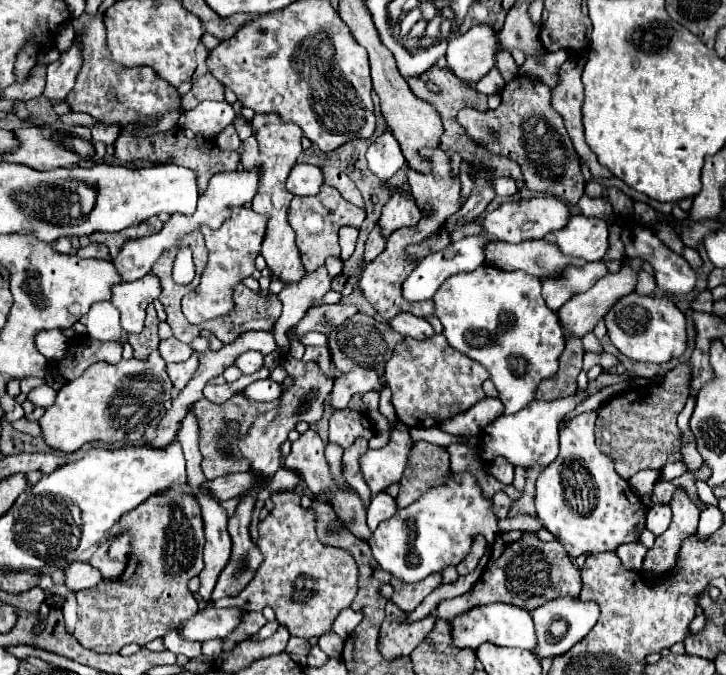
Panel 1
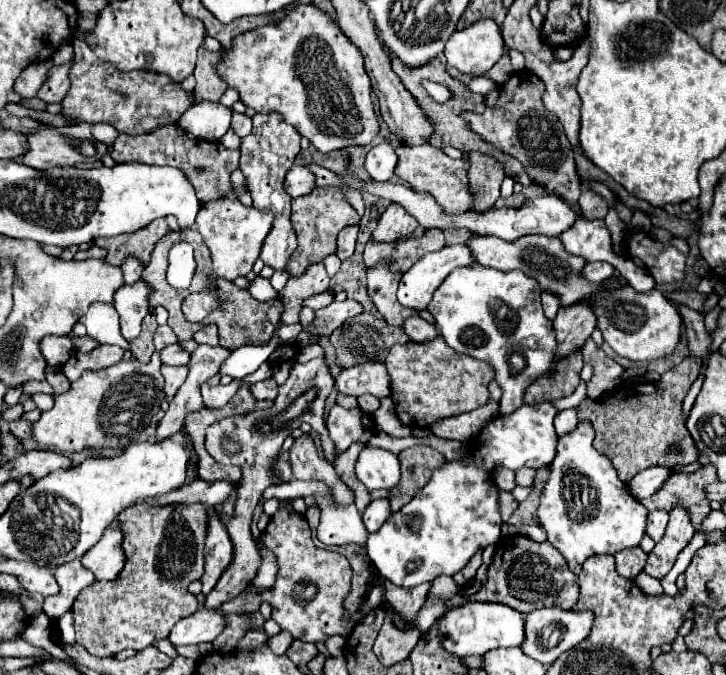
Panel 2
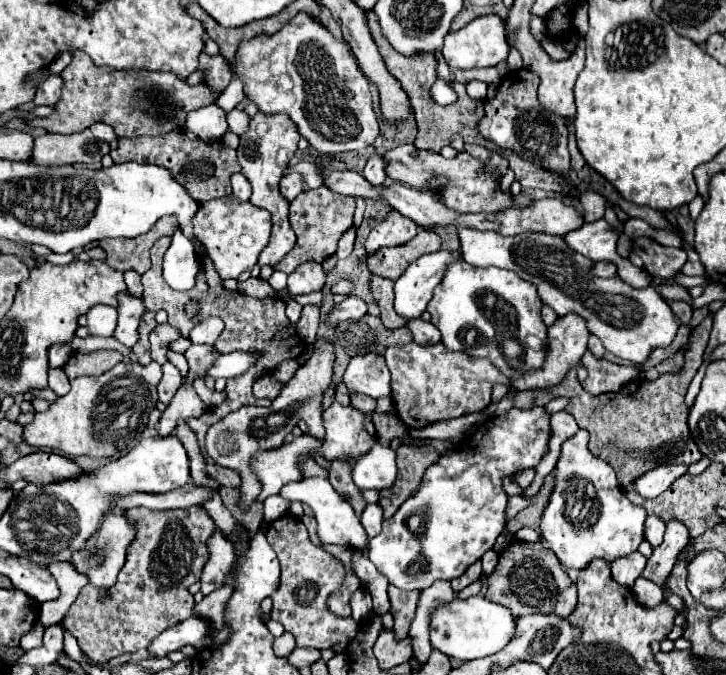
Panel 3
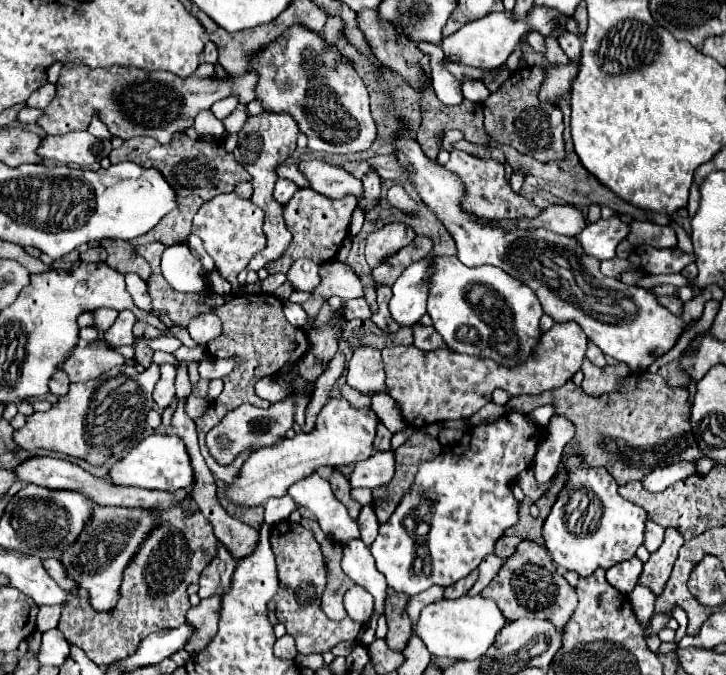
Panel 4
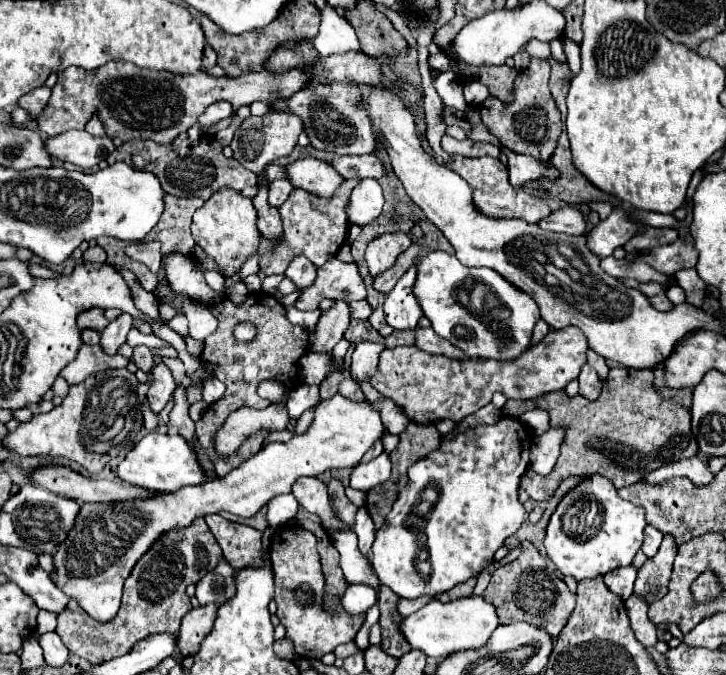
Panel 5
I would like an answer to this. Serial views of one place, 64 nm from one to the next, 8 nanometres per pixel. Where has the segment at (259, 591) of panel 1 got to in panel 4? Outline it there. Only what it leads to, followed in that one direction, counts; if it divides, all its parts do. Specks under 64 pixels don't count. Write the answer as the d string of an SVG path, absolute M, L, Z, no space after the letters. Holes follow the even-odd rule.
M280 522L274 526L272 536L272 552L276 559L280 592L276 594L276 616L282 623L287 634L296 640L296 648L300 654L322 654L332 650L336 644L344 640L354 640L362 624L354 622L352 618L344 618L334 622L326 618L324 610L320 608L320 598L326 586L326 566L314 534L296 522Z

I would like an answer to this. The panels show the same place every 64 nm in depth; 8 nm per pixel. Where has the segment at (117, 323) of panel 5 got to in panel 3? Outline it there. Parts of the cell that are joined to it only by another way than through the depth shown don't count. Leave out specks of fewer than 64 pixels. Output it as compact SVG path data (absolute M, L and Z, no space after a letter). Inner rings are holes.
M130 294L120 296L120 306L118 306L118 326L114 330L114 338L122 342L124 346L134 346L138 340L138 324L144 314L144 304L142 300L136 300Z

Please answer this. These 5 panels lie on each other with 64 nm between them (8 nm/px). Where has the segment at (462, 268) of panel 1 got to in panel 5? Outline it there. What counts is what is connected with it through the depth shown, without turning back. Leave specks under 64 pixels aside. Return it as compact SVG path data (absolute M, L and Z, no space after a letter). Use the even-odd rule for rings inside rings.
M410 266L404 276L398 280L394 290L384 300L384 314L386 324L390 324L394 330L408 330L416 328L418 320L422 318L420 304L412 296L412 284L416 278L416 268Z

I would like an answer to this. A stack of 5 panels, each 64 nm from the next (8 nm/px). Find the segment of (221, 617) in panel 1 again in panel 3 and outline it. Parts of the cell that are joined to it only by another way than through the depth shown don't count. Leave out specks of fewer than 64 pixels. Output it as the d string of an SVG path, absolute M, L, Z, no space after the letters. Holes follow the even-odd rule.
M192 616L164 632L160 632L146 648L144 652L144 658L162 658L174 650L180 650L182 646L188 646L188 644L196 644L200 640L206 638L206 634L210 632L210 626L198 618L198 616Z

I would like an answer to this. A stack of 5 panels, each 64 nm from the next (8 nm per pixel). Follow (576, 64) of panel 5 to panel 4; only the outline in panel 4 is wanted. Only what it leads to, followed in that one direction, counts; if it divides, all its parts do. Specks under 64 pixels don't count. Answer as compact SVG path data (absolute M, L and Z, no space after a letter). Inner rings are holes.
M564 32L564 34L558 38L558 44L560 44L560 48L564 50L564 54L566 54L572 62L580 62L580 40L578 40L576 34Z

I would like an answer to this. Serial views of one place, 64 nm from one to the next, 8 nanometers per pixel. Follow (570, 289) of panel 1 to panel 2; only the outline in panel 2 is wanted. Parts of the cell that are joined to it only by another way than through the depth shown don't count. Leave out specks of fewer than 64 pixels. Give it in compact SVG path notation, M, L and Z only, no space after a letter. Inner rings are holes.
M588 262L582 272L590 282L602 282L614 276L614 266L608 262ZM542 292L542 306L544 306L544 316L548 320L554 320L556 312L558 312L558 300L556 300L556 296Z

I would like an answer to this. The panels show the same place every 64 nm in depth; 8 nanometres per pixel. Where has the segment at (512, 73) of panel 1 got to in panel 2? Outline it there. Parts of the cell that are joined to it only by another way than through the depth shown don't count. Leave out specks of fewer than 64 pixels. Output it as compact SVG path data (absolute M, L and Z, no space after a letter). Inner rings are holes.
M504 54L502 58L500 58L500 62L498 64L494 64L494 68L492 70L488 70L486 74L484 74L484 78L490 78L490 80L494 80L498 86L504 82L504 80L508 80L508 76L512 74L512 66L510 66L510 56L508 54Z

